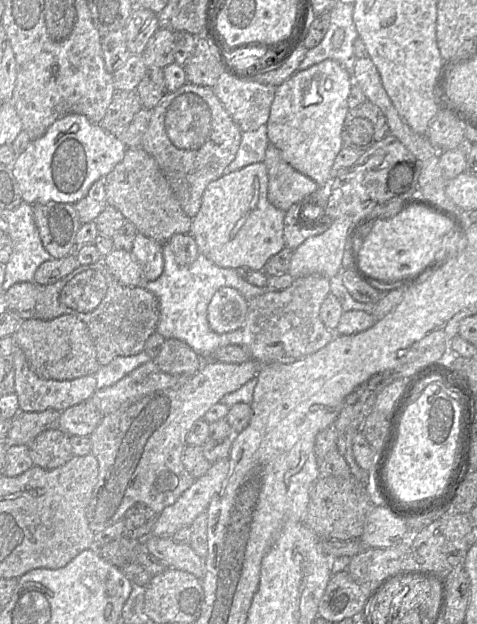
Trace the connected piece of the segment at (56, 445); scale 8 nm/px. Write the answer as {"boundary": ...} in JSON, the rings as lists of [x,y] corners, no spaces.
{"boundary":[[[49,429],[28,444],[34,465],[45,470],[63,466],[73,458],[70,436],[60,429]]]}

